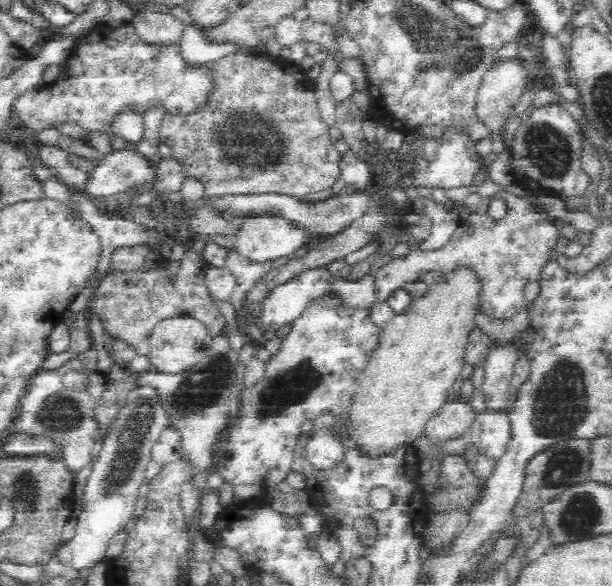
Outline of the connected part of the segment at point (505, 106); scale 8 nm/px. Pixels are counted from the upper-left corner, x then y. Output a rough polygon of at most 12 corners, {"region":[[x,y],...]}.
{"region":[[523,60],[494,62],[476,95],[475,119],[492,151],[529,78]]}

